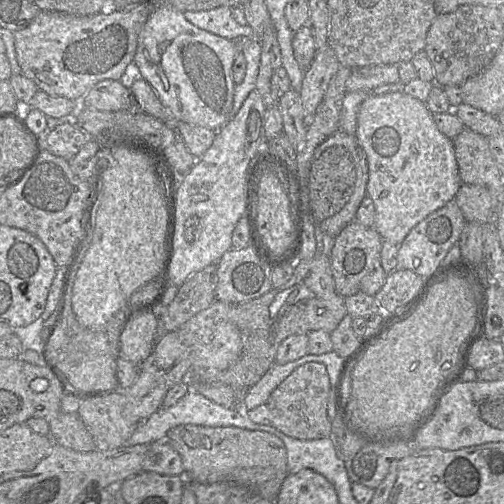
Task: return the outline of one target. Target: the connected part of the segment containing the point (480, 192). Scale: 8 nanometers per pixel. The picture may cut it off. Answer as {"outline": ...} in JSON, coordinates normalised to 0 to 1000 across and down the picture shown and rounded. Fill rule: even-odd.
{"outline":[[[917,363],[901,397],[925,440],[974,442],[974,391],[964,371]]]}

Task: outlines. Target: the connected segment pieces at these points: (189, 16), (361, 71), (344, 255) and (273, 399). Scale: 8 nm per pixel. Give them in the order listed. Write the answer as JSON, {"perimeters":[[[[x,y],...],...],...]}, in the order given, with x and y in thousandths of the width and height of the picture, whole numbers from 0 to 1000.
{"perimeters":[[[[435,12],[409,22],[369,22],[365,34],[389,54],[448,77],[510,75],[494,52],[474,48],[454,12]]],[[[736,129],[696,139],[685,163],[687,183],[794,163],[790,129]]],[[[706,437],[692,442],[665,472],[655,504],[657,542],[663,567],[673,585],[688,589],[706,581],[724,581],[742,587],[760,567],[768,542],[756,528],[754,500],[758,472],[742,450],[728,450]]],[[[611,718],[593,726],[538,780],[528,800],[538,819],[538,843],[587,871],[653,867],[659,843],[651,829],[655,776],[655,750],[643,722]]]]}

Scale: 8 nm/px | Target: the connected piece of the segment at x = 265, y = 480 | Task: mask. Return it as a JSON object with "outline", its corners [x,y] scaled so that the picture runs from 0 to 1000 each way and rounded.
{"outline":[[[359,841],[333,855],[329,873],[359,907],[369,956],[468,958],[544,996],[562,954],[573,942],[565,883],[556,869],[532,857],[474,847]]]}

